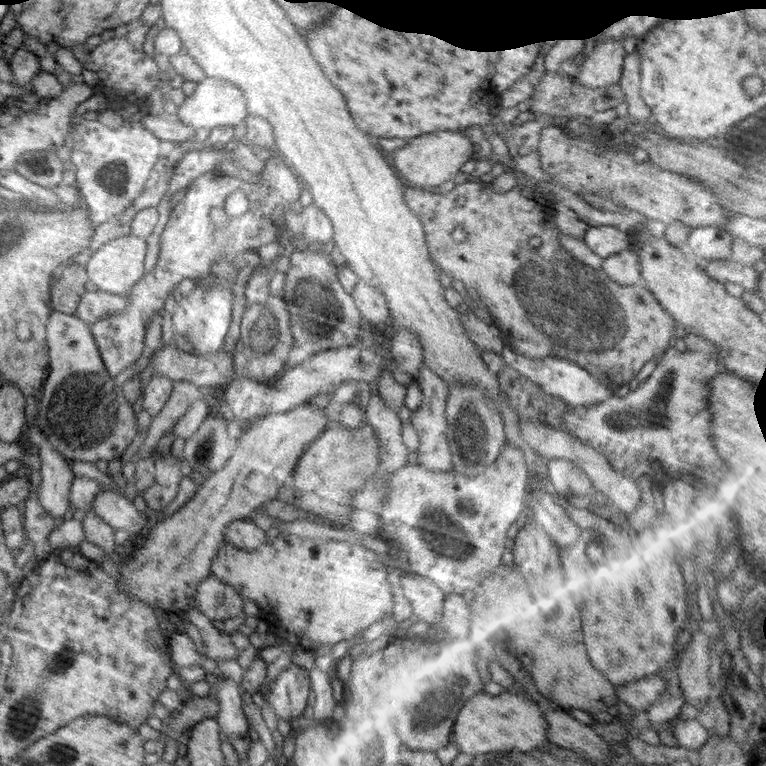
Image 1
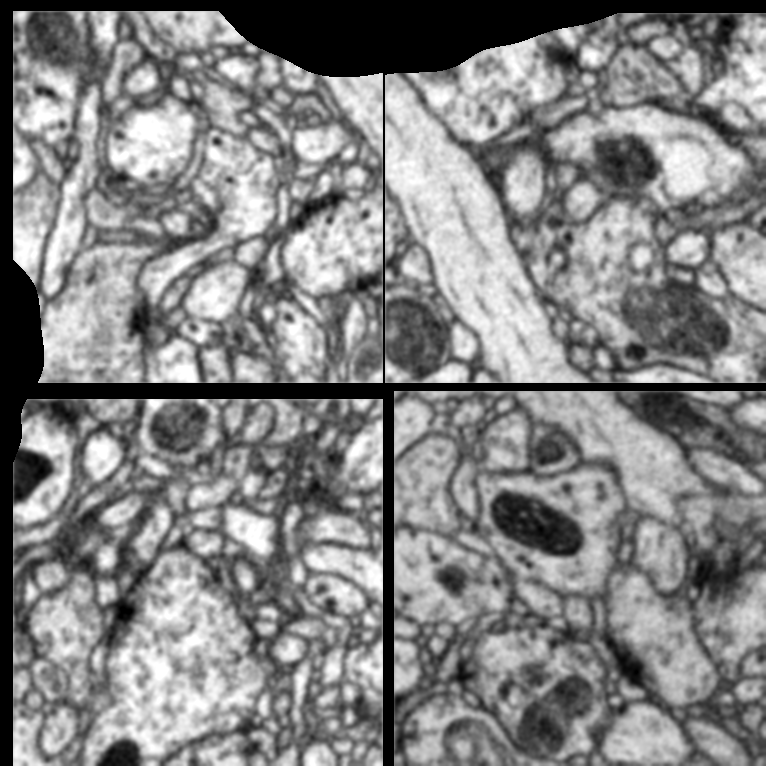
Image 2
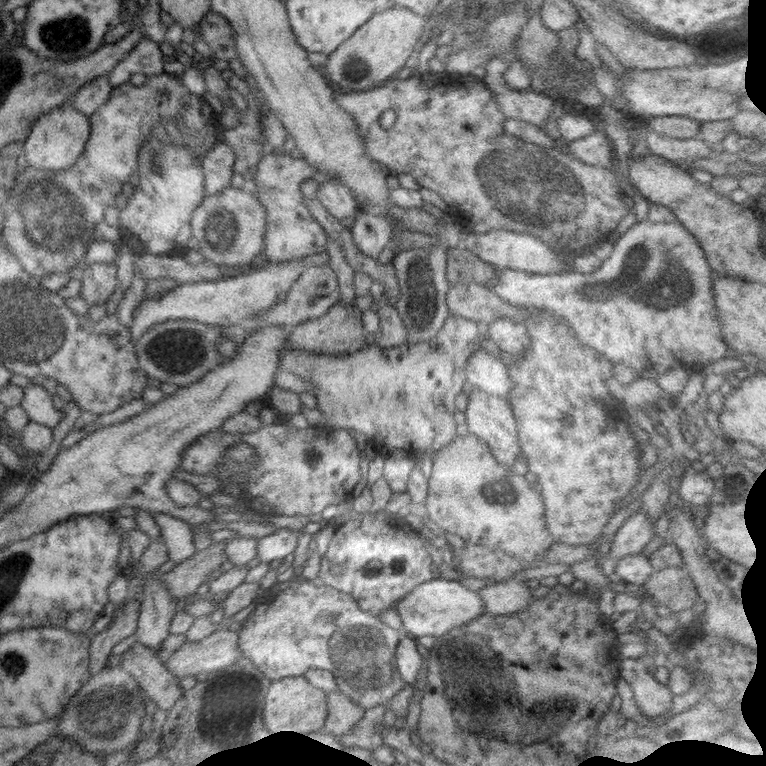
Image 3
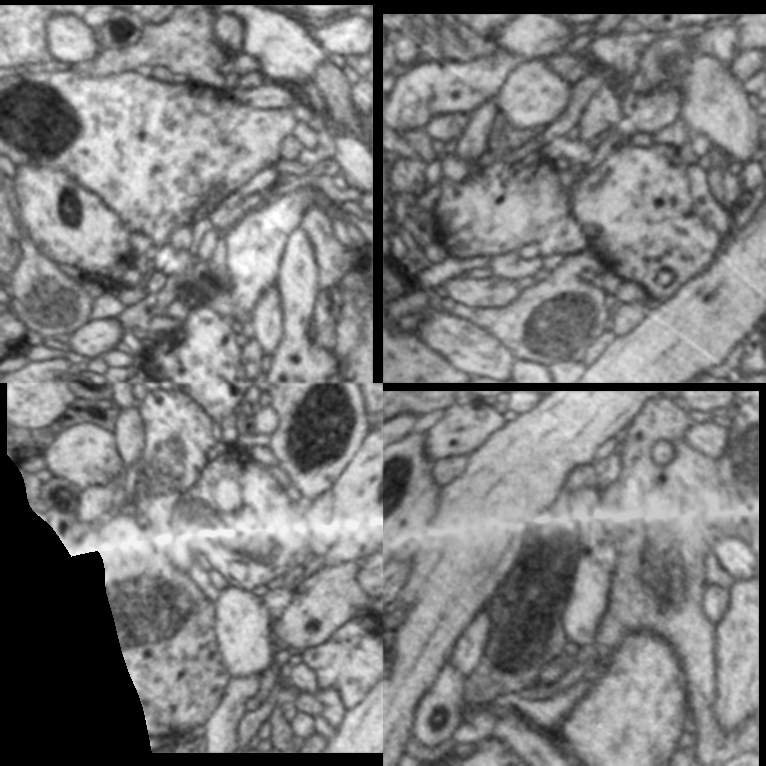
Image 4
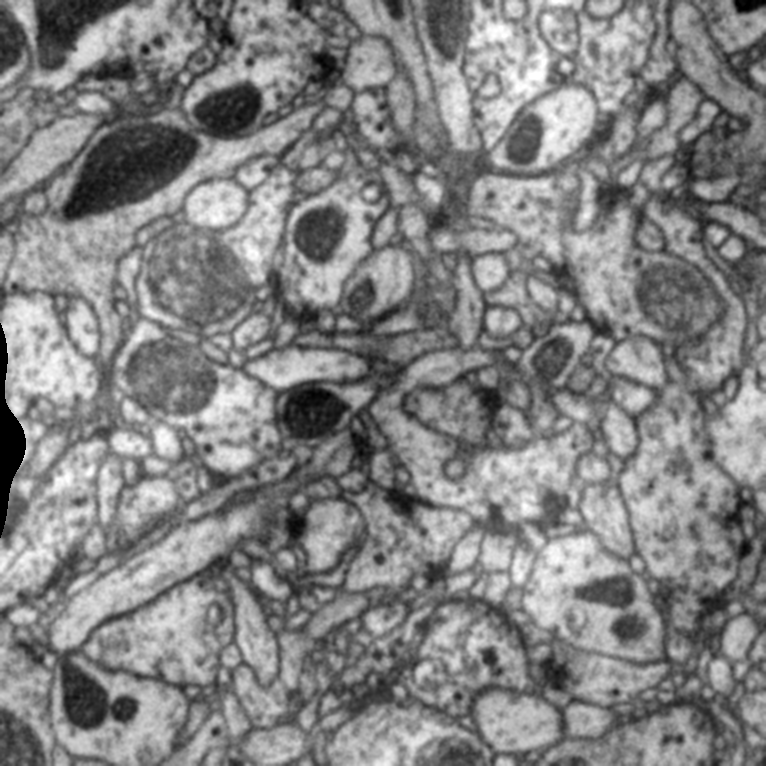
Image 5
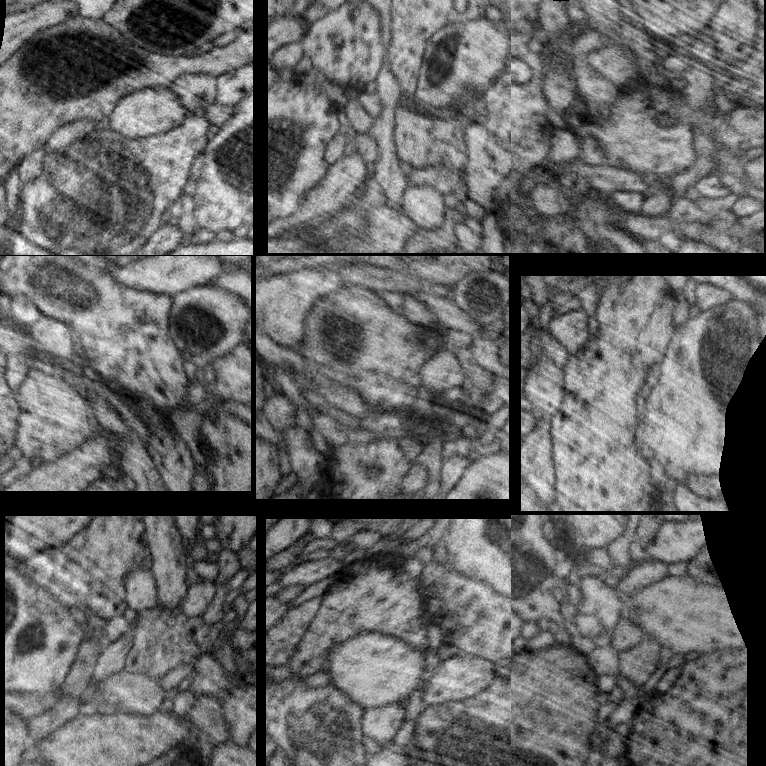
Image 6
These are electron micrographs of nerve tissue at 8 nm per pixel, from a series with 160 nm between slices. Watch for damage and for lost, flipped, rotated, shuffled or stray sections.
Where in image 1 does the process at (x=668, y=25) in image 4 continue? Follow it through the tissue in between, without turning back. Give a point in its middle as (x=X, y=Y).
(x=41, y=131)

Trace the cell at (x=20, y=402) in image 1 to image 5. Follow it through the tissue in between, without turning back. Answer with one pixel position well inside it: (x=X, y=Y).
(x=83, y=327)

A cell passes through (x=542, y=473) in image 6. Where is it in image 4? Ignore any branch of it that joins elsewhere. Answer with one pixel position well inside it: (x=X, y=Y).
(x=382, y=574)

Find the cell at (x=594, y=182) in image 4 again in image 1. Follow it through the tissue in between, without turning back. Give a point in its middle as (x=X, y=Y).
(x=198, y=232)

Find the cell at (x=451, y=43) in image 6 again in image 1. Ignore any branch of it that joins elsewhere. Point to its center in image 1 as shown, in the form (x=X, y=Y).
(x=433, y=157)

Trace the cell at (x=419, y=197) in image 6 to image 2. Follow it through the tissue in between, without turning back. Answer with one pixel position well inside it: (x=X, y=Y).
(x=464, y=344)

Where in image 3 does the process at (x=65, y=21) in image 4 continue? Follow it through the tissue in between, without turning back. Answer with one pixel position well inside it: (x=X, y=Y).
(x=117, y=467)

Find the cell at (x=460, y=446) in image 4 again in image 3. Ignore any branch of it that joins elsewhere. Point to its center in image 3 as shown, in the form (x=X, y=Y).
(x=391, y=331)

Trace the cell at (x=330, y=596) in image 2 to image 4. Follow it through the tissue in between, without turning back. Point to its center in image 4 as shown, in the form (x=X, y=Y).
(x=267, y=319)

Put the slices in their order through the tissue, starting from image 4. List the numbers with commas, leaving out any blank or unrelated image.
4, 2, 1, 3, 5, 6

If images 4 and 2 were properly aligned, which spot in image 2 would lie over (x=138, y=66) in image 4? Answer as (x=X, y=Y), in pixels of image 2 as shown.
(x=90, y=681)

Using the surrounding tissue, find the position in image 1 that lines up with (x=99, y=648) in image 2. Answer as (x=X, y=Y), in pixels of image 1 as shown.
(x=3, y=620)

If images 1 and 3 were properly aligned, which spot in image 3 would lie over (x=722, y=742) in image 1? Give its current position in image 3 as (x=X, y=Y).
(x=679, y=581)

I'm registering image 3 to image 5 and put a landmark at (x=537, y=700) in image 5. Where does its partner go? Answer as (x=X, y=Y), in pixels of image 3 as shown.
(x=430, y=587)

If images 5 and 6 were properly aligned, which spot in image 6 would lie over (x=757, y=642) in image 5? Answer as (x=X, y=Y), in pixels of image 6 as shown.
(x=640, y=605)

